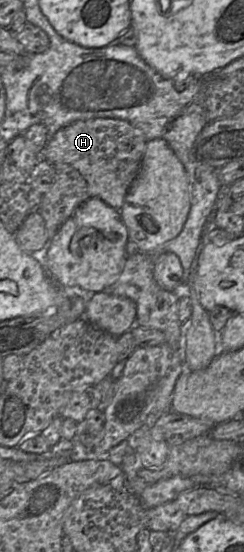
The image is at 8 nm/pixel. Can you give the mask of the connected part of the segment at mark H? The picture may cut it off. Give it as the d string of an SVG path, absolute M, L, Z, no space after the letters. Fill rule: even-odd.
M79 120L58 130L47 142L40 158L52 165L63 163L72 166L86 180L91 198L99 198L111 208L120 211L140 170L147 142L143 132L125 120Z

